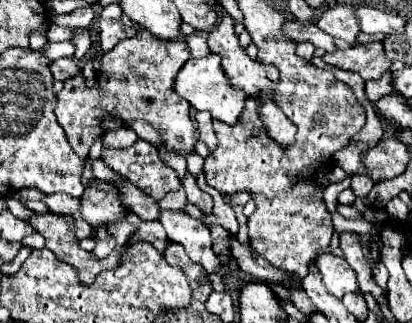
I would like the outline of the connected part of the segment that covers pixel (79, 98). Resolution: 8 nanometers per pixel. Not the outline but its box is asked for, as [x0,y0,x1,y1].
[55,30,197,158]

